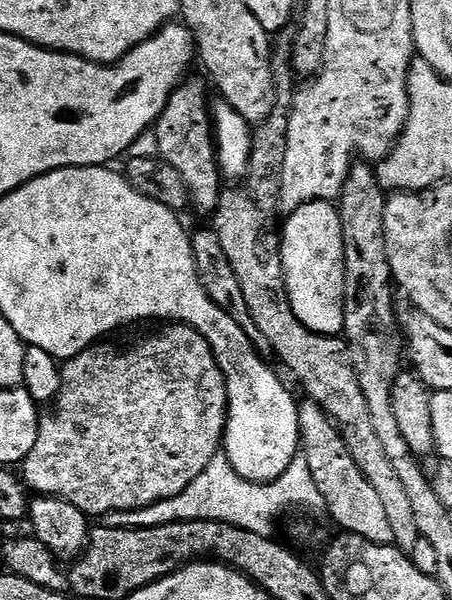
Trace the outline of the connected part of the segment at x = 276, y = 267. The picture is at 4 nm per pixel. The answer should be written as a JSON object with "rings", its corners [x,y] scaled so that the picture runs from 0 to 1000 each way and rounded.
{"rings":[[[615,175],[582,205],[560,213],[553,267],[540,293],[544,312],[509,308],[493,317],[482,347],[469,353],[469,382],[478,395],[487,395],[487,410],[522,453],[522,468],[531,468],[531,488],[540,488],[540,502],[549,507],[549,522],[558,522],[558,535],[566,535],[566,548],[584,555],[611,598],[659,630],[662,642],[686,657],[679,660],[710,675],[748,710],[761,742],[770,742],[770,755],[779,755],[779,768],[796,775],[796,788],[814,795],[814,808],[823,808],[841,828],[850,855],[858,860],[869,910],[903,922],[925,900],[920,862],[903,820],[876,782],[867,782],[867,768],[858,768],[850,742],[841,742],[841,728],[832,728],[823,688],[814,688],[814,668],[805,668],[805,648],[796,648],[763,570],[737,558],[684,552],[655,528],[642,507],[642,490],[633,485],[633,450],[624,440],[628,398],[619,378],[615,385],[613,365],[619,360],[615,307],[624,297],[635,228],[637,185],[631,177]]]}

